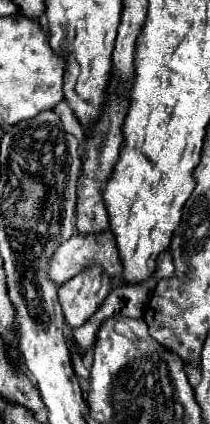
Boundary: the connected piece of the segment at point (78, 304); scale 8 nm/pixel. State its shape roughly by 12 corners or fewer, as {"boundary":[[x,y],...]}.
{"boundary":[[89,265],[59,287],[65,321],[89,321],[111,291],[103,269]]}

